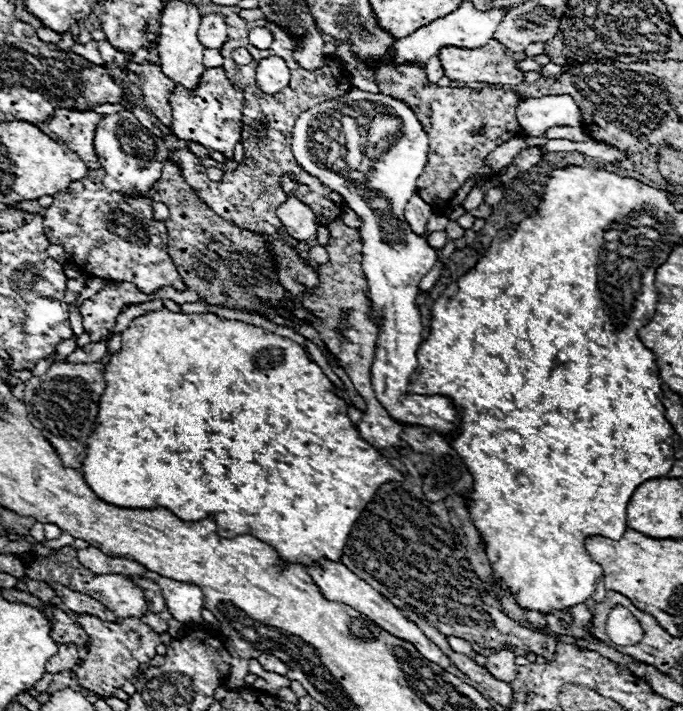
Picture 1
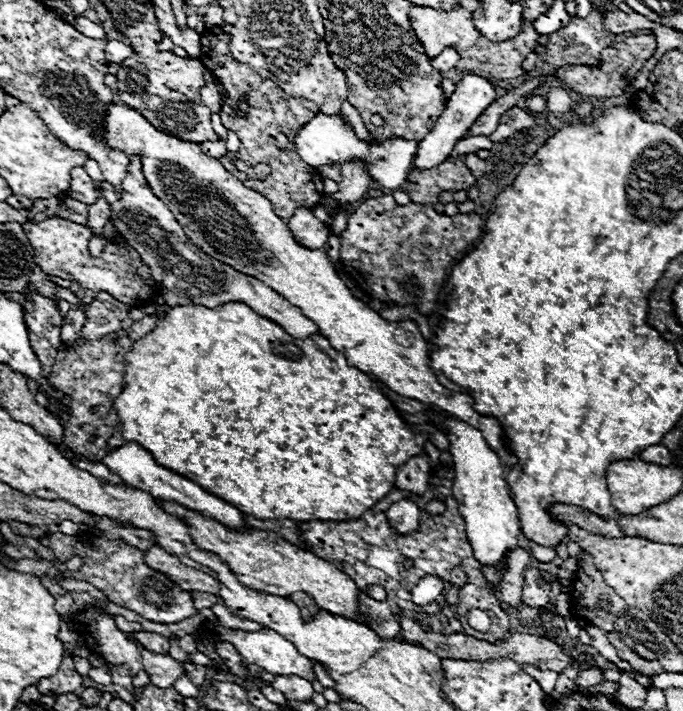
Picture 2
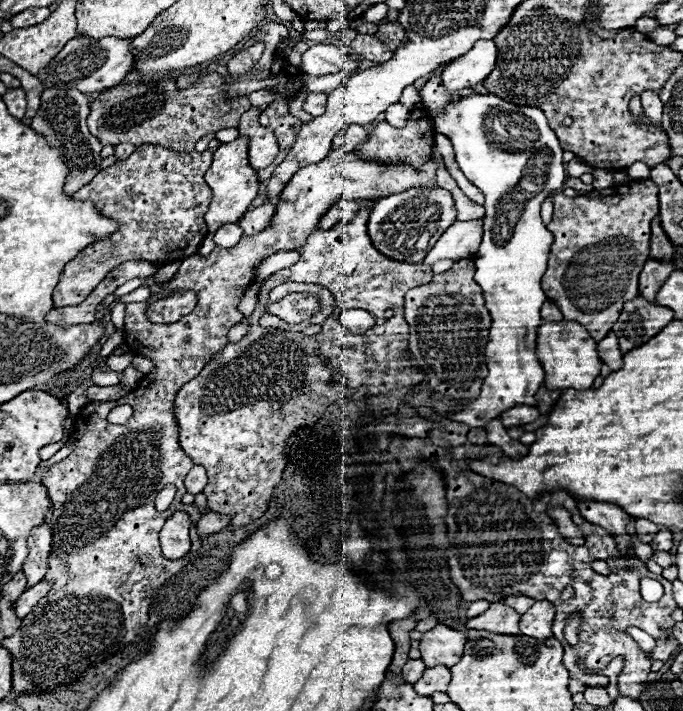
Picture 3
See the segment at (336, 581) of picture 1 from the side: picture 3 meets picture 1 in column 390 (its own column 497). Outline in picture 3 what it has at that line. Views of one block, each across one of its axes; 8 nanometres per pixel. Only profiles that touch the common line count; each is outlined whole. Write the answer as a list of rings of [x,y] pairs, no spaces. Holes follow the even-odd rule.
[[[490,604],[490,608],[466,622],[468,630],[486,630],[486,632],[496,632],[496,634],[508,634],[508,636],[518,636],[518,620],[520,614],[516,614],[512,608],[506,604]]]

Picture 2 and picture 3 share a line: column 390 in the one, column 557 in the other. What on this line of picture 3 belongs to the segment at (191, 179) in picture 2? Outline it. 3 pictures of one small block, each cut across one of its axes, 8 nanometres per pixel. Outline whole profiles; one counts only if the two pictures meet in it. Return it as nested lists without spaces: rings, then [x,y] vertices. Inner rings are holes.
[[[544,322],[538,328],[538,346],[536,346],[536,354],[540,358],[540,364],[544,366],[546,378],[544,384],[548,390],[566,390],[566,388],[574,388],[574,390],[588,390],[592,388],[596,376],[600,374],[602,368],[602,360],[596,352],[596,342],[590,338],[588,330],[584,326],[580,326],[578,322]]]

